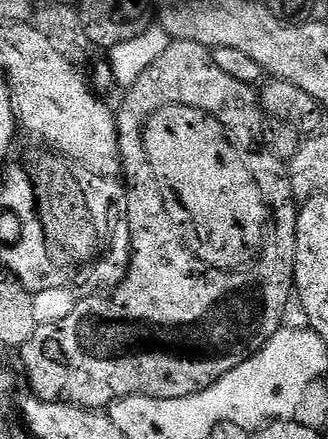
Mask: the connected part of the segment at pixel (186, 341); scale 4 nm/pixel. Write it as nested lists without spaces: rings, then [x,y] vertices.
[[[176,38],[170,46],[166,46],[158,62],[154,62],[150,70],[145,70],[142,78],[138,78],[138,82],[134,82],[134,86],[123,95],[124,101],[115,113],[120,170],[128,193],[128,221],[132,239],[132,263],[128,265],[126,278],[111,293],[113,304],[108,300],[88,300],[85,304],[83,301],[78,310],[71,312],[65,320],[59,320],[57,324],[39,325],[30,342],[26,342],[18,352],[18,356],[24,359],[24,372],[32,387],[29,388],[31,395],[39,400],[58,400],[89,410],[104,410],[116,401],[131,396],[159,400],[190,398],[190,394],[198,394],[214,386],[218,378],[230,374],[234,366],[242,366],[242,362],[258,354],[258,350],[262,350],[262,346],[266,346],[266,342],[270,342],[270,338],[280,331],[285,323],[284,311],[288,308],[288,299],[294,296],[291,286],[296,279],[298,208],[287,191],[280,192],[278,181],[272,180],[266,184],[266,192],[274,209],[274,223],[265,235],[258,262],[247,270],[237,272],[210,268],[194,256],[180,239],[176,223],[166,210],[164,192],[150,166],[150,158],[146,158],[144,127],[159,108],[171,104],[203,108],[211,112],[225,130],[235,134],[255,124],[265,123],[257,89],[225,74],[218,62],[214,62],[212,49],[207,44]]]

